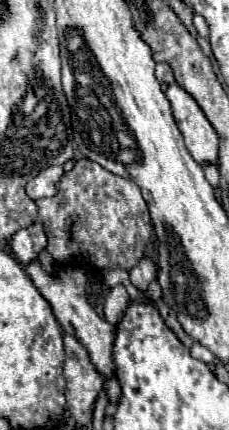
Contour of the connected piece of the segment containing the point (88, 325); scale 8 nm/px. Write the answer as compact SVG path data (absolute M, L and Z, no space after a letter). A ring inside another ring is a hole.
M33 261L29 265L25 265L25 271L29 273L29 277L33 279L33 283L37 285L39 293L49 301L49 305L53 307L53 313L57 317L57 321L61 323L63 331L67 335L73 335L89 353L89 359L93 363L93 367L97 369L97 373L103 377L103 379L109 379L115 375L117 367L113 365L113 357L111 357L111 351L113 351L113 341L115 341L115 325L107 323L103 317L97 317L95 309L89 305L87 301L87 291L85 291L85 285L87 285L87 275L83 269L71 269L67 267L65 273L59 273L57 277L49 275L39 261Z

